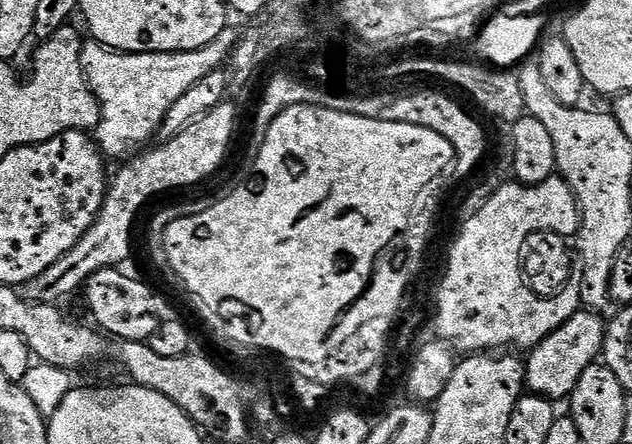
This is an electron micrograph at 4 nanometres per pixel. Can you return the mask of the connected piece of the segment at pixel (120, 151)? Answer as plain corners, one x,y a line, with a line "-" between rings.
226,25
223,33
211,41
211,45
190,51
126,53
111,51
96,41
86,42
81,49
81,64
85,80
101,106
101,120
95,128
95,142
101,148
102,155
110,160
124,160
137,149
132,147
147,142
149,138
152,140
171,105
175,105
175,101
179,101
179,97
183,97
191,85
199,85
207,73
220,71
230,62
238,38
238,28

